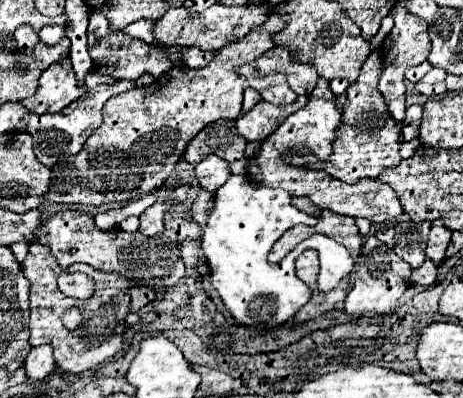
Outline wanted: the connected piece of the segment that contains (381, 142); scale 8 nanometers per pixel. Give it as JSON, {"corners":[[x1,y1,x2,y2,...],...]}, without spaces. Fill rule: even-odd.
{"corners":[[373,52,365,60,357,82,349,84,347,88,347,102,343,106,341,128,337,130,337,138,333,142,331,160,319,162,317,158,307,156,307,158,289,158,291,164,323,168,333,178,343,180,347,184,355,184,357,178,377,178,383,170,393,168,401,162,401,156,399,156,399,148,403,144,401,126,389,116,385,100,379,92,379,86,377,86,379,72,381,72,381,54]]}

